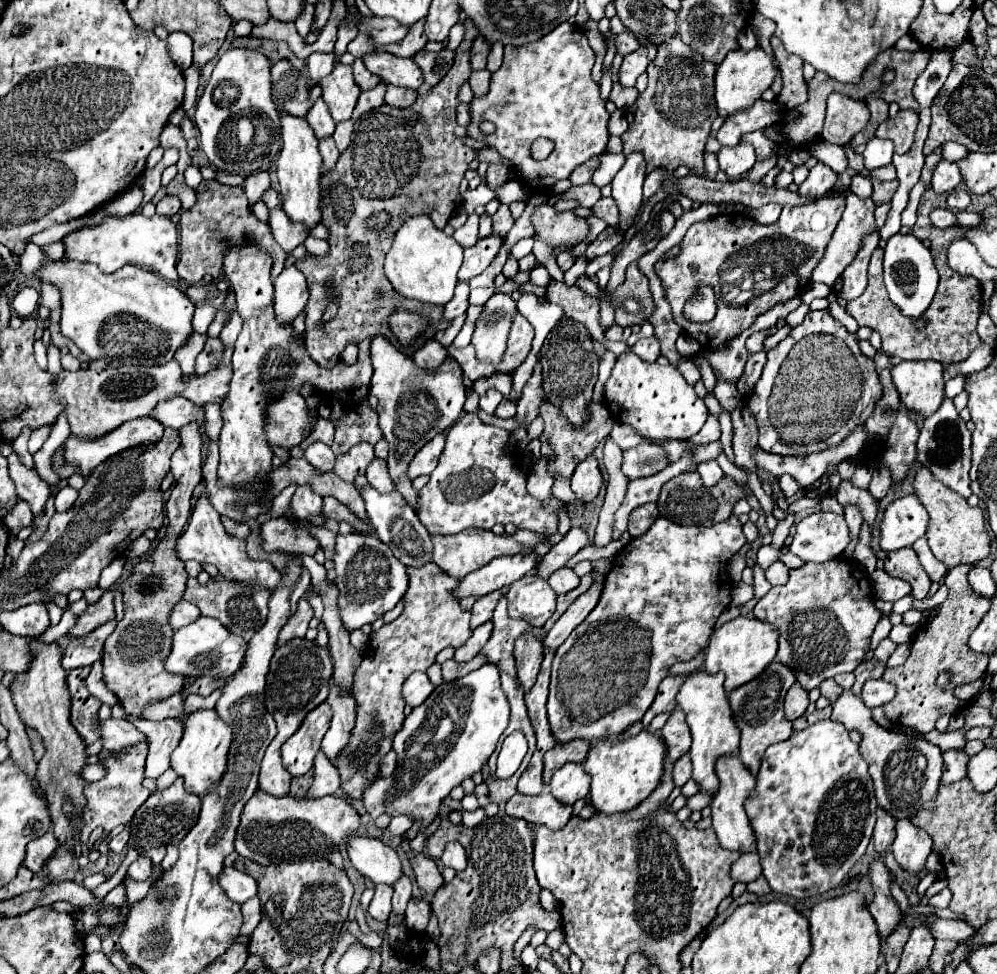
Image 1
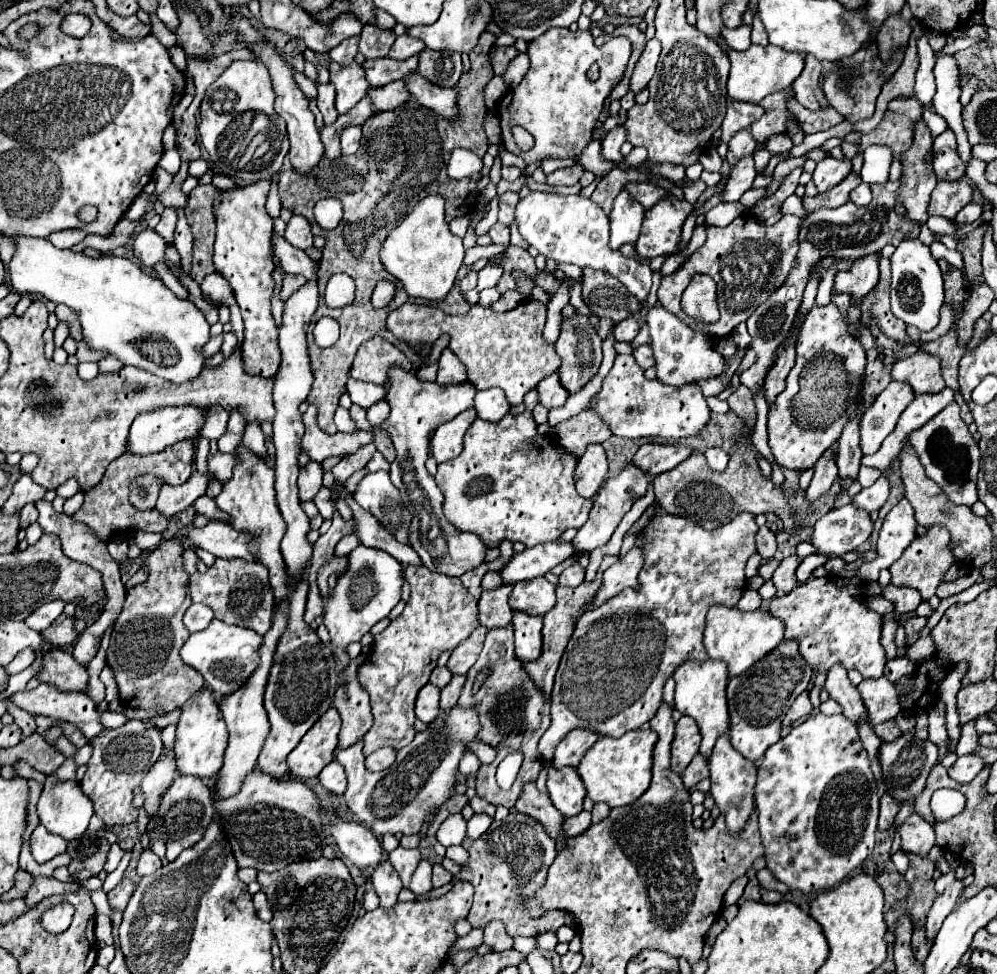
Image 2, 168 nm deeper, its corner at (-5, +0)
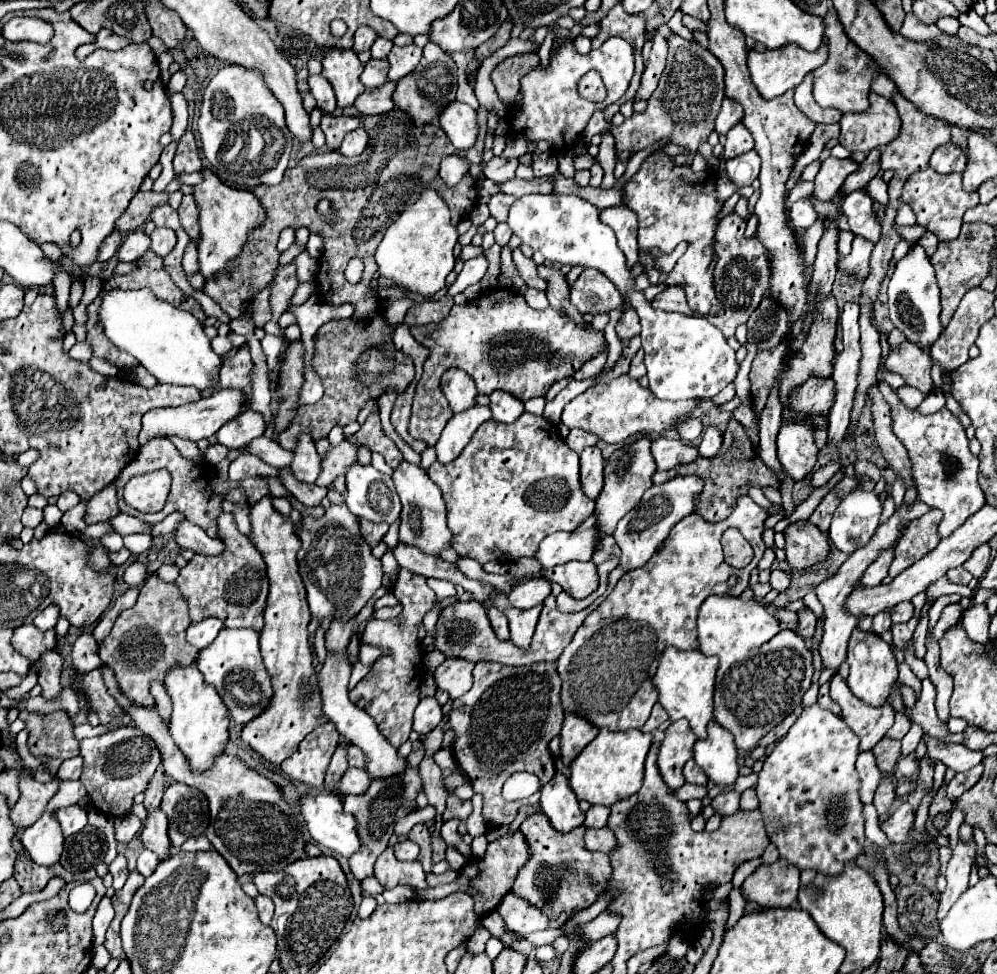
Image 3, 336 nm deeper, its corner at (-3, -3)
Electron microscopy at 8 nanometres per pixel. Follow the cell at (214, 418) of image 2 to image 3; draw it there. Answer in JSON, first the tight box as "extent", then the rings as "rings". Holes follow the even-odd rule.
{"extent":[216,410,266,448],"rings":[[[244,410],[242,414],[238,414],[238,418],[234,418],[234,422],[226,422],[226,426],[218,430],[216,438],[222,446],[240,448],[240,446],[246,446],[250,440],[262,436],[264,428],[266,426],[260,412]]]}

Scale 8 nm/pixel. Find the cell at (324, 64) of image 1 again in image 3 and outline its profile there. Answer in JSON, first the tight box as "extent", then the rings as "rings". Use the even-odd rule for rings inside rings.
{"extent":[352,26,376,54],"rings":[[[362,26],[360,30],[356,30],[356,34],[354,34],[354,46],[352,46],[352,50],[358,54],[358,52],[366,52],[366,50],[370,50],[370,46],[372,46],[372,42],[376,40],[376,32],[372,30],[372,28],[368,28],[368,26]]]}

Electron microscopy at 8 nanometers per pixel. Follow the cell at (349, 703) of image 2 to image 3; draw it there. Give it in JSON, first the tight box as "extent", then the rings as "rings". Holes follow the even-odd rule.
{"extent":[326,740,350,790],"rings":[[[342,740],[338,744],[338,750],[334,752],[332,756],[332,762],[328,766],[328,772],[326,772],[326,790],[334,790],[338,778],[344,774],[344,770],[348,768],[348,748],[350,748],[350,742]]]}

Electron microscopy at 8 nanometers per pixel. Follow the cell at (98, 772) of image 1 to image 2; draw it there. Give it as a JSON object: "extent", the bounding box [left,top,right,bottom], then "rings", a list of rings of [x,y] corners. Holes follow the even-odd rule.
{"extent":[56,759,76,781],"rings":[[[66,759],[58,769],[56,769],[56,779],[58,781],[68,781],[68,779],[76,779],[76,763],[72,759]]]}

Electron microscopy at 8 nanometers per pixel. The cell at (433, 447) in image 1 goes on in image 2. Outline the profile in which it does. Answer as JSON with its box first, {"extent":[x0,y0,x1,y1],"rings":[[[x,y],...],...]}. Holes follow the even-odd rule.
{"extent":[430,407,476,463],"rings":[[[472,407],[468,411],[462,411],[454,419],[446,421],[444,427],[436,429],[436,433],[430,441],[430,447],[432,447],[432,455],[438,463],[450,461],[462,453],[464,433],[470,429],[474,419],[476,419],[476,409]]]}

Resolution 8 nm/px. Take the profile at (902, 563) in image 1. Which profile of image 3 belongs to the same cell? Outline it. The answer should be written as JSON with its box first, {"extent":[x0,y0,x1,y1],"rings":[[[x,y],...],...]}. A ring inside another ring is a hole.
{"extent":[890,510,942,578],"rings":[[[930,510],[922,518],[916,518],[908,524],[908,530],[904,536],[900,536],[894,560],[890,564],[890,576],[896,578],[904,568],[918,562],[922,556],[926,556],[930,550],[934,550],[940,542],[938,538],[938,522],[942,520],[940,510]]]}

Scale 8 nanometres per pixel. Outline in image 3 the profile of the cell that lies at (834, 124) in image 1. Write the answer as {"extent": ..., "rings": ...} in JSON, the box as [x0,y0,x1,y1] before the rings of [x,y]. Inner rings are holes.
{"extent":[814,8,884,114],"rings":[[[834,8],[826,14],[826,38],[828,38],[828,60],[814,70],[814,98],[822,108],[836,108],[842,114],[848,112],[864,112],[870,102],[868,94],[872,90],[872,80],[884,70],[876,66],[874,58],[868,56],[862,48],[858,48],[842,30],[842,24],[836,18]]]}

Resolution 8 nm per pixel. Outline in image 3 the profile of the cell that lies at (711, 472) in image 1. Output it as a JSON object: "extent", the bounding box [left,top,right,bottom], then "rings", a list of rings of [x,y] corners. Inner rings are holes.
{"extent":[698,428,722,458],"rings":[[[708,428],[702,434],[702,442],[698,446],[698,452],[704,458],[714,458],[714,454],[718,454],[718,450],[720,450],[720,444],[722,444],[722,432],[718,432],[716,428]]]}

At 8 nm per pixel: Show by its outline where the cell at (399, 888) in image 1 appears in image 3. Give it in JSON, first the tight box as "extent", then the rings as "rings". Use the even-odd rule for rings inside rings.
{"extent":[394,840,420,862],"rings":[[[404,840],[404,842],[398,842],[394,846],[394,856],[398,860],[406,860],[406,862],[416,862],[418,860],[418,854],[420,854],[420,848],[418,844],[410,842],[410,840]]]}

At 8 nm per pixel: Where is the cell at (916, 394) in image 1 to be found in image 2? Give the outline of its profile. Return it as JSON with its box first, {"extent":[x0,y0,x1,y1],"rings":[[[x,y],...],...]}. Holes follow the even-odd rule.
{"extent":[892,351,946,395],"rings":[[[924,351],[896,361],[892,367],[892,379],[910,383],[916,395],[936,393],[946,387],[940,375],[940,359]]]}

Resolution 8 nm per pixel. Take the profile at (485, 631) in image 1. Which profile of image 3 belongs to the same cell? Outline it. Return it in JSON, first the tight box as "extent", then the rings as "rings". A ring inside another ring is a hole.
{"extent":[434,658,474,698],"rings":[[[446,658],[436,670],[434,680],[440,690],[446,690],[450,698],[466,694],[472,686],[472,668],[474,664],[464,658]]]}

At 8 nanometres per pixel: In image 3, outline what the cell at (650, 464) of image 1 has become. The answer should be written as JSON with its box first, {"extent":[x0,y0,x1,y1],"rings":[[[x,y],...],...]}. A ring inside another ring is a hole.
{"extent":[652,438,698,470],"rings":[[[656,438],[652,442],[652,456],[656,460],[658,470],[672,470],[678,464],[692,462],[698,458],[698,450],[690,444],[684,444],[680,440],[668,440],[668,438]]]}

